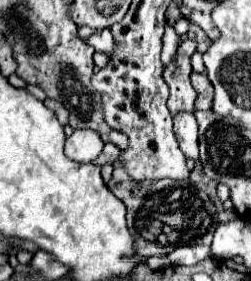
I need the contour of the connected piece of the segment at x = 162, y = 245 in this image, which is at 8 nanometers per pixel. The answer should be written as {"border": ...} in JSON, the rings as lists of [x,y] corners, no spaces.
{"border":[[[115,167],[107,187],[125,203],[127,213],[133,213],[133,239],[141,257],[167,255],[181,245],[209,245],[219,225],[219,215],[207,193],[203,193],[195,185],[191,185],[189,189],[187,181],[161,179],[135,183],[121,167]]]}

